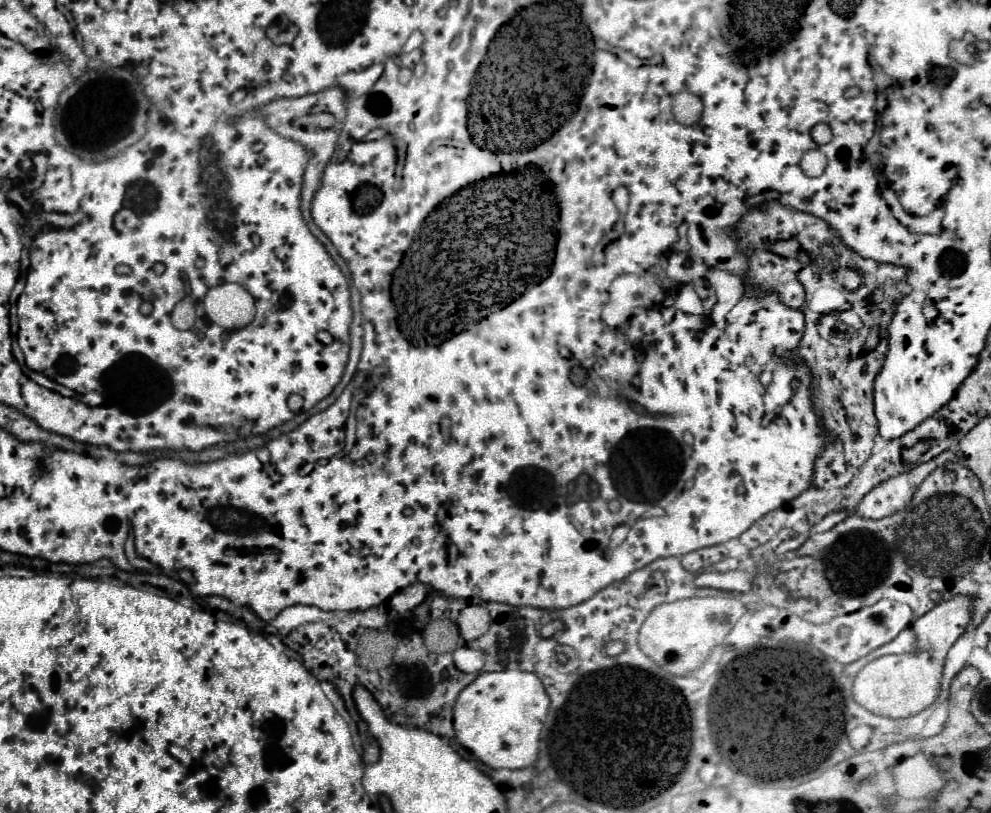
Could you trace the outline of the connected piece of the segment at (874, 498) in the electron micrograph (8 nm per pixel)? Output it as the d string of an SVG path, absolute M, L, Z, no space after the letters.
M939 454L931 458L925 464L917 464L913 470L903 472L895 478L889 478L881 484L877 484L857 506L857 514L861 518L885 518L895 514L897 510L903 510L911 505L913 492L919 488L919 484L939 466L945 464L945 454Z

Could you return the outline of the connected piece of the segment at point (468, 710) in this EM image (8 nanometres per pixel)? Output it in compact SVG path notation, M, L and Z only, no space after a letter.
M501 670L481 672L457 698L453 726L457 740L489 768L527 768L539 754L539 734L543 730L551 700L535 672Z

